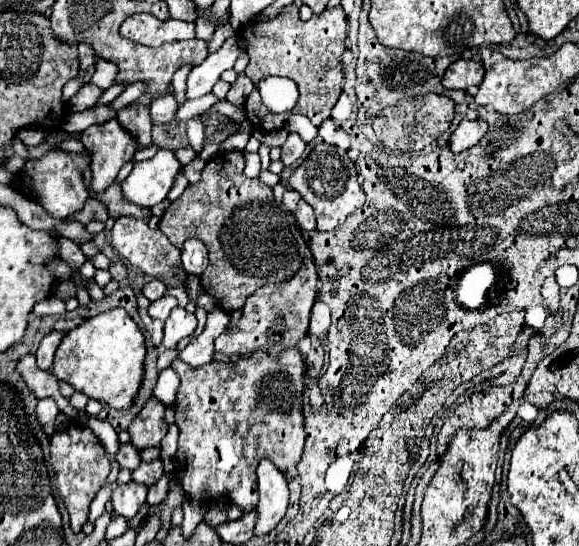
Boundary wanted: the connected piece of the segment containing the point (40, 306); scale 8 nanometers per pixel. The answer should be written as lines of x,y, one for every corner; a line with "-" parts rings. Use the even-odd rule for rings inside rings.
51,295
49,299
37,303
33,307
33,313
39,315
39,317
43,317
43,315
63,315
65,313
65,303
61,299
57,299
57,297

